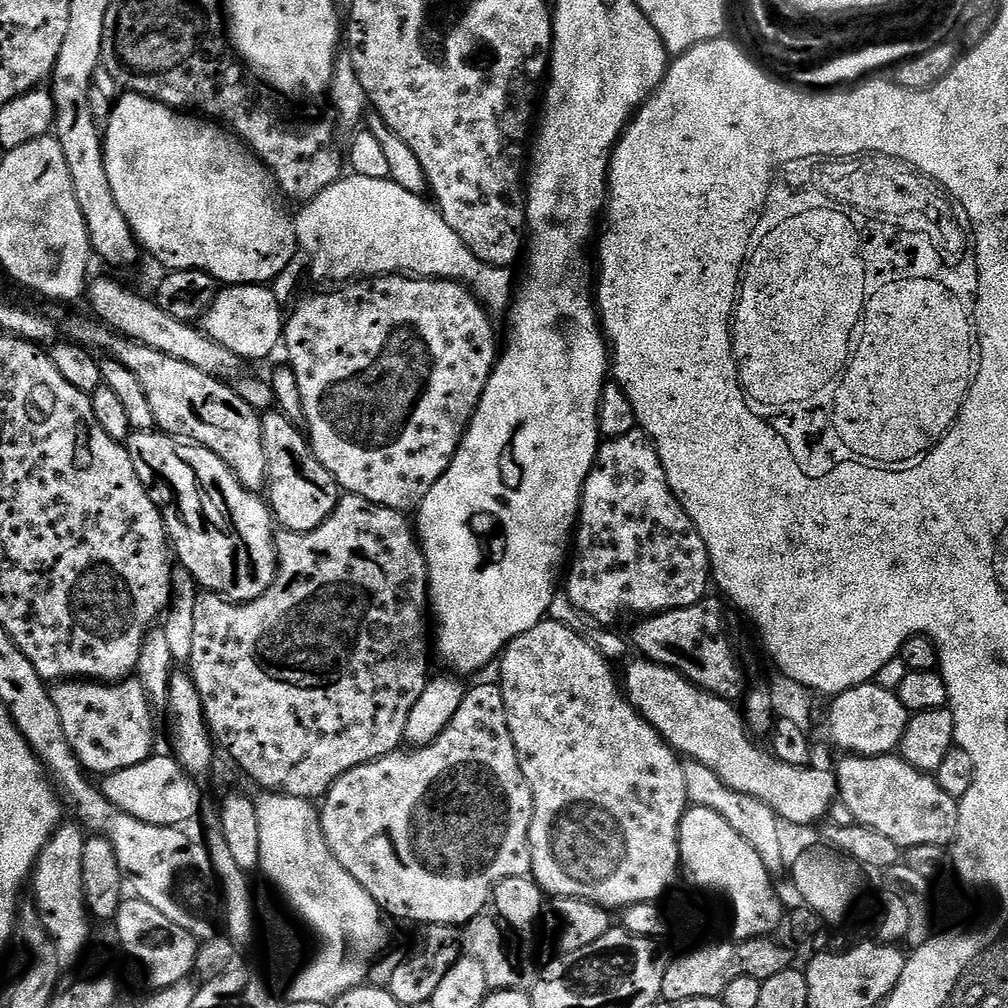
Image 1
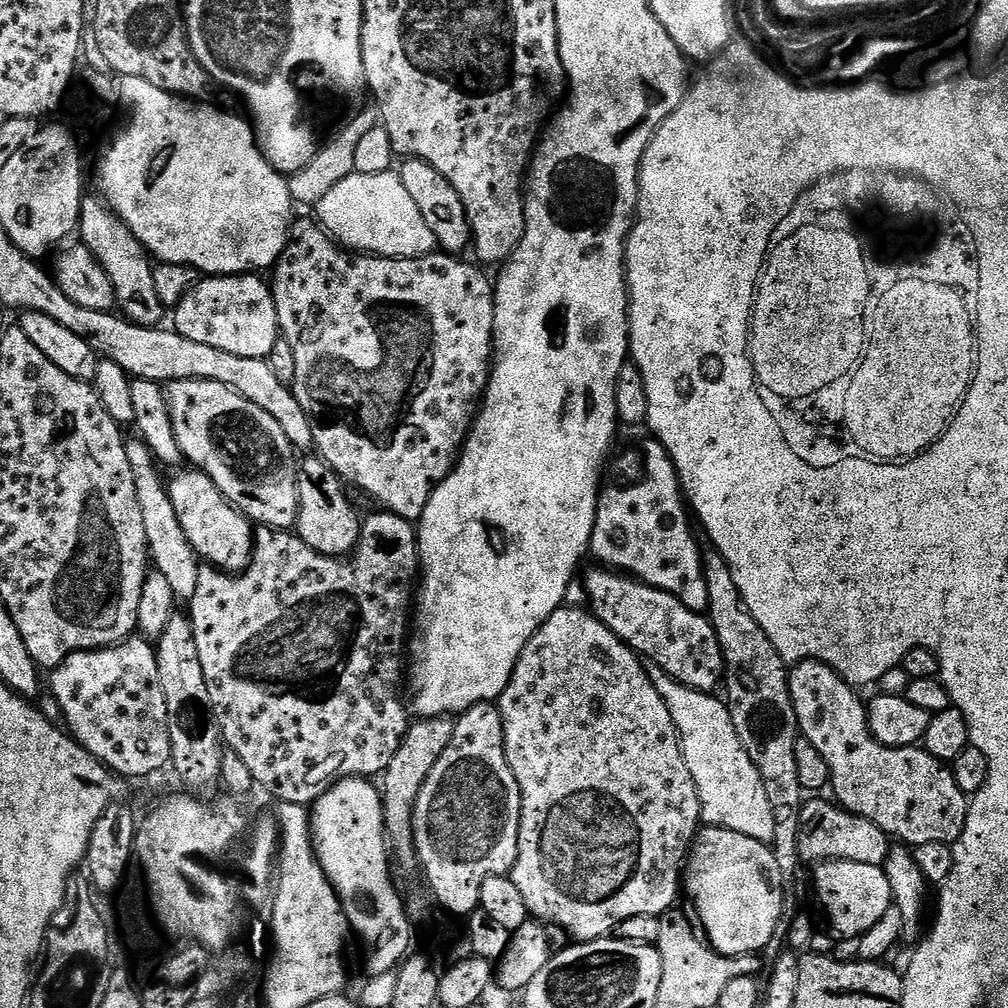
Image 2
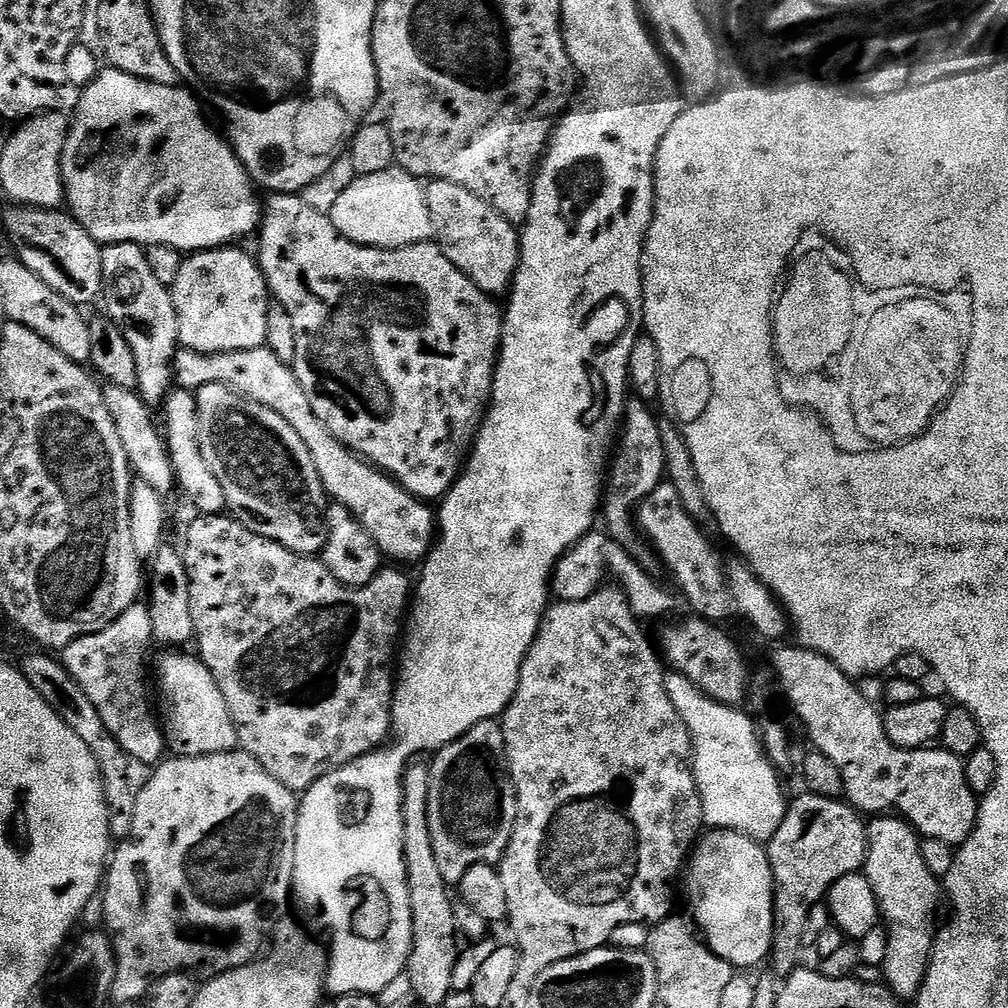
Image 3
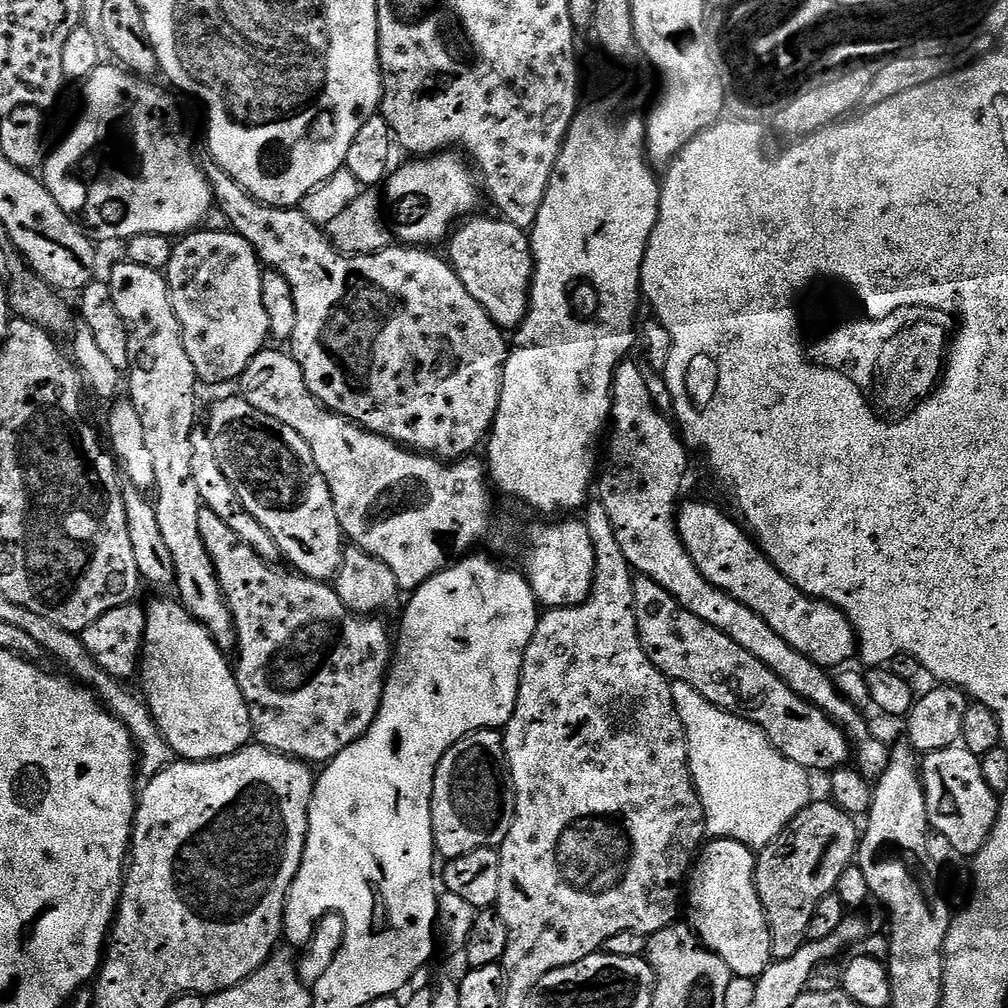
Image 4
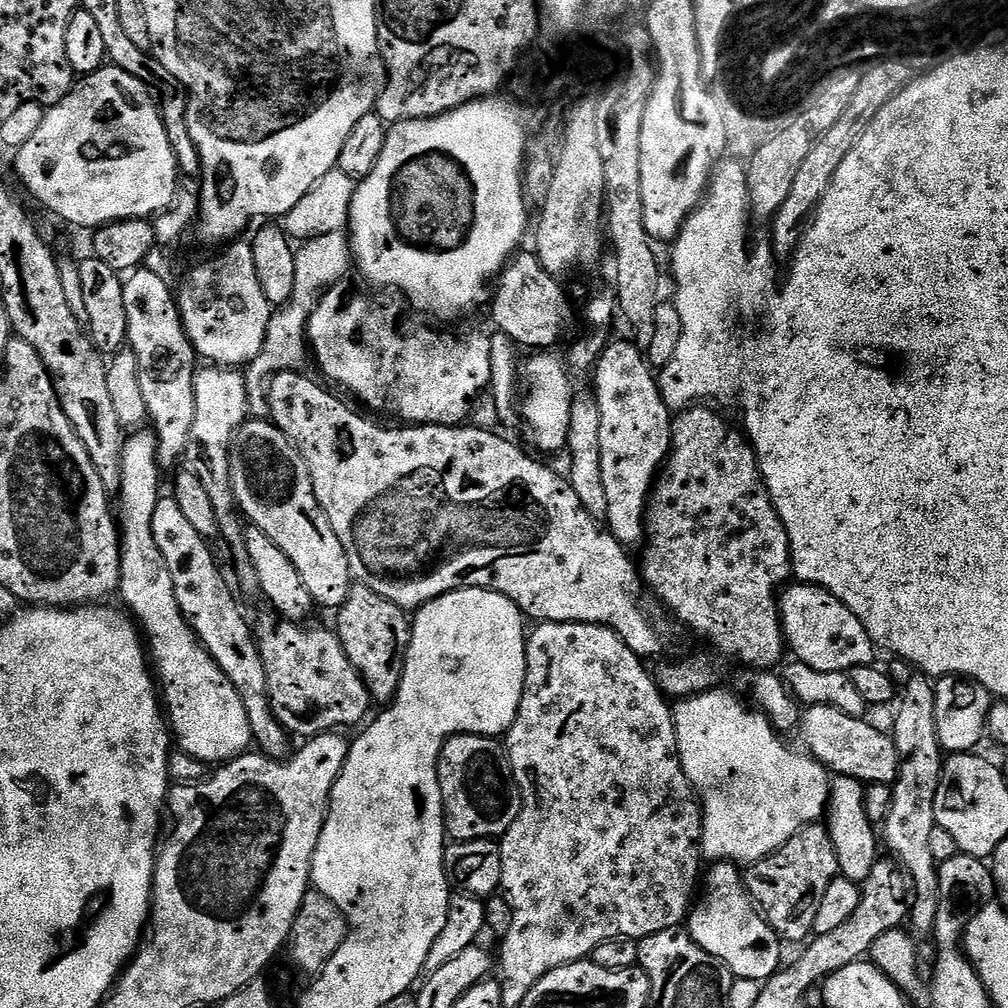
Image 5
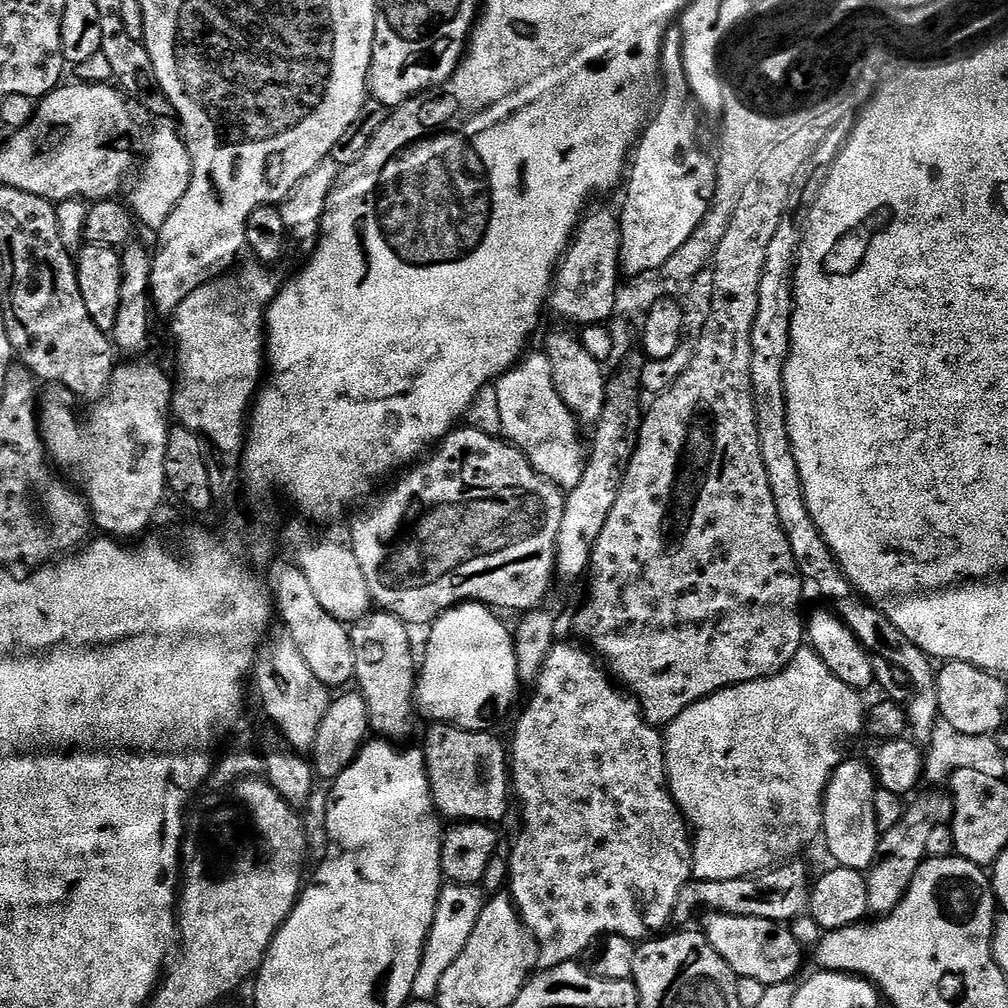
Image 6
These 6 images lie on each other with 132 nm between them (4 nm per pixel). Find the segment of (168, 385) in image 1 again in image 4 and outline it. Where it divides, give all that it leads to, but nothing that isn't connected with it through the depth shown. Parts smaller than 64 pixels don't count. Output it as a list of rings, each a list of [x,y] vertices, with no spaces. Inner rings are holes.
[[[235,399],[218,401],[213,406],[212,417],[206,425],[222,474],[230,478],[230,486],[234,486],[242,506],[246,506],[246,510],[250,510],[250,514],[254,514],[254,518],[262,522],[270,538],[274,538],[274,542],[280,547],[281,557],[285,561],[288,559],[299,575],[307,576],[310,580],[335,581],[338,570],[342,567],[346,537],[340,531],[330,486],[326,486],[326,478],[322,470],[318,470],[314,454],[310,454],[310,446],[306,446],[306,442],[302,442],[302,438],[298,438],[297,432],[290,430],[286,422],[278,422],[278,418],[262,414],[262,410],[254,410],[248,400]]]

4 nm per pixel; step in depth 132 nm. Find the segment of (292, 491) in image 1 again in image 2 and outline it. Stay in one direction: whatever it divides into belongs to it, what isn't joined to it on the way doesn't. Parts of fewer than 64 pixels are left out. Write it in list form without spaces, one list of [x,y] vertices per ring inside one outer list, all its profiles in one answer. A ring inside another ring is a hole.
[[[308,454],[299,461],[296,470],[296,485],[298,486],[298,518],[294,525],[295,535],[299,536],[310,550],[323,556],[347,557],[355,552],[360,542],[361,513],[352,509],[348,501],[345,485],[338,479],[335,470],[325,464],[319,455]]]

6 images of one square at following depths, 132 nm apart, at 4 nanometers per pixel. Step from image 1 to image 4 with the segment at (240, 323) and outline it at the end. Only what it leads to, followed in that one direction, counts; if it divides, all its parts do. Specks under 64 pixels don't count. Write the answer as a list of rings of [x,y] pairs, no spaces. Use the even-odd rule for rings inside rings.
[[[193,230],[177,239],[172,246],[170,254],[170,262],[166,269],[166,279],[168,282],[168,293],[172,299],[174,306],[174,314],[180,323],[182,330],[182,338],[186,346],[186,354],[190,354],[190,362],[194,362],[194,370],[196,371],[197,381],[208,384],[224,384],[227,380],[232,382],[239,381],[240,375],[246,370],[246,366],[250,366],[250,362],[255,356],[259,356],[265,351],[266,345],[269,343],[270,333],[268,331],[268,319],[266,318],[266,306],[262,306],[262,265],[256,256],[256,248],[250,246],[250,242],[246,242],[246,238],[242,238],[236,232],[225,230],[225,232],[204,232],[205,230]]]

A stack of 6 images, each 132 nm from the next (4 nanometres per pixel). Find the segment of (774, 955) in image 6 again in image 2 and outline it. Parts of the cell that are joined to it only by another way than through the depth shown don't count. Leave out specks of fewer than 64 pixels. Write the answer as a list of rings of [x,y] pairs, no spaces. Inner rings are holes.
[[[701,827],[692,842],[682,884],[696,907],[694,916],[703,935],[717,952],[723,956],[763,953],[783,916],[781,871],[765,841],[725,828]]]

